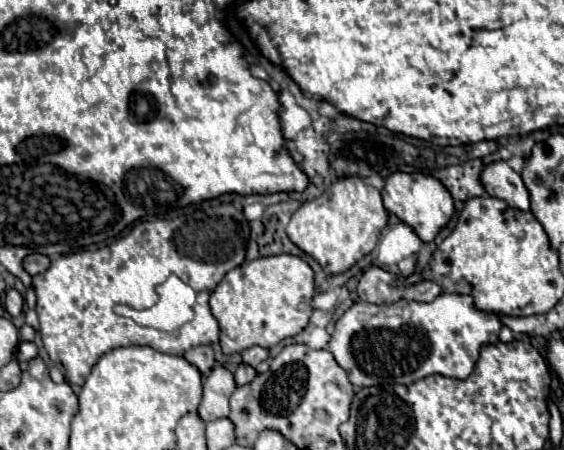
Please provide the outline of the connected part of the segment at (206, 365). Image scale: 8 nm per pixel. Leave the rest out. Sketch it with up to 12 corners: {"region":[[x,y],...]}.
{"region":[[210,346],[190,348],[184,354],[192,366],[208,376],[214,366]]}

